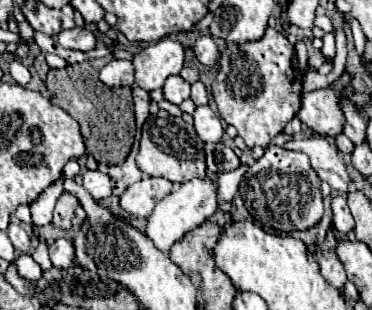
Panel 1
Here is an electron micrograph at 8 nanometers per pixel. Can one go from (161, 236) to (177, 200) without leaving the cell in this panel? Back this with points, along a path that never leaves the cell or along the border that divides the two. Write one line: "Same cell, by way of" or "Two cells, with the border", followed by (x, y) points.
Same cell, by way of (168, 219)

